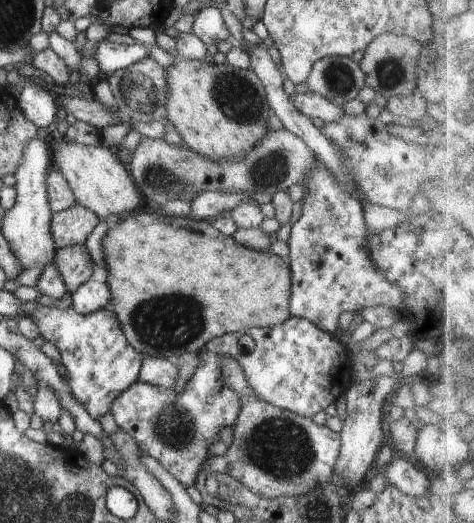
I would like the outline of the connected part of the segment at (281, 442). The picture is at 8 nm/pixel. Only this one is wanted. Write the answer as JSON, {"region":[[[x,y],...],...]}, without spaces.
{"region":[[[239,365],[232,366],[231,383],[240,396],[240,413],[233,428],[233,443],[221,457],[209,454],[200,466],[194,485],[203,493],[205,475],[218,472],[229,475],[243,483],[255,494],[267,498],[299,496],[314,488],[331,483],[331,477],[340,455],[340,433],[334,433],[326,426],[316,425],[311,418],[305,418],[281,410],[259,400],[247,384]]]}

